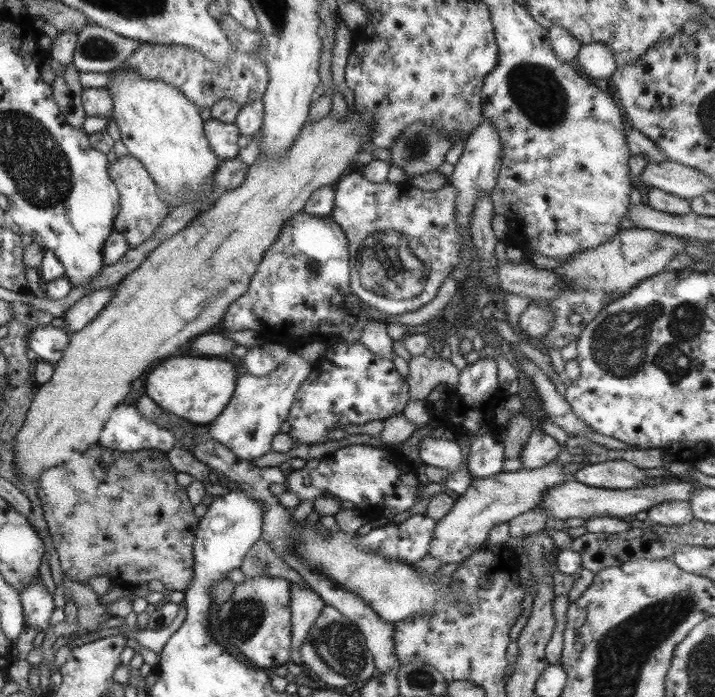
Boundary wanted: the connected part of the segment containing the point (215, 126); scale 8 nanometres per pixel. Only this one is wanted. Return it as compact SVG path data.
M209 119L202 122L202 129L210 151L218 162L236 158L240 149L237 145L240 132L234 122L222 123Z

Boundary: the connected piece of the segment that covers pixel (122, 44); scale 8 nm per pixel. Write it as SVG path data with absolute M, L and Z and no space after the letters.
M88 23L77 33L71 65L79 73L110 74L123 66L123 61L131 56L139 44Z

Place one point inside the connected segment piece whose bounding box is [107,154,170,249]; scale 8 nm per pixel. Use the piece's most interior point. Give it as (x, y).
(140, 213)

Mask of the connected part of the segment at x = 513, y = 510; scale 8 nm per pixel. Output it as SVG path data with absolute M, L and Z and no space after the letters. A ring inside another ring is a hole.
M570 453L551 461L543 468L521 468L513 472L503 471L487 478L471 478L466 491L454 500L447 515L435 524L426 556L437 559L441 565L457 566L462 563L465 558L481 548L488 533L496 525L508 524L515 516L535 508L547 489L570 480L571 476L561 472L565 461L580 461L580 458Z

